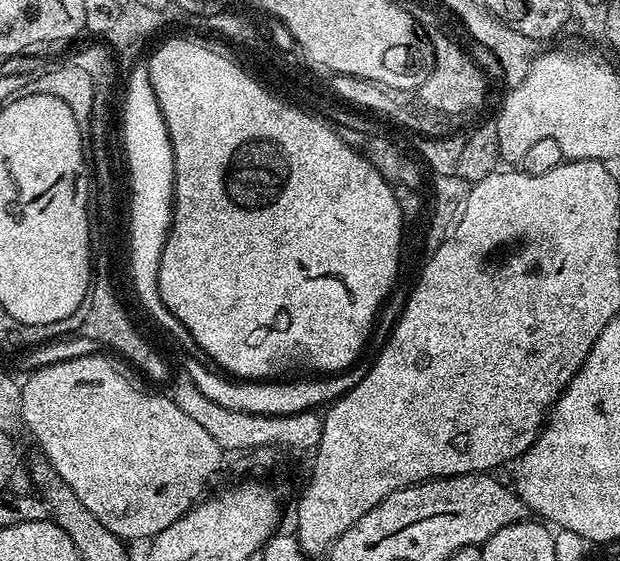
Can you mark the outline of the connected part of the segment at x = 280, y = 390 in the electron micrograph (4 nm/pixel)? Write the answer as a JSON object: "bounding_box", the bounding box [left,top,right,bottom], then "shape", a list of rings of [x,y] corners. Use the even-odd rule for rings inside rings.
{"bounding_box":[184,355,366,413],"shape":[[[196,355],[185,356],[188,357],[184,361],[184,369],[188,372],[185,373],[187,380],[193,381],[198,387],[198,391],[202,391],[202,395],[206,395],[209,399],[214,399],[214,403],[222,403],[222,407],[241,409],[247,413],[303,413],[320,407],[316,405],[327,406],[335,401],[336,398],[341,397],[343,393],[349,393],[364,378],[366,372],[365,366],[357,363],[342,373],[312,379],[316,381],[265,379],[251,383],[241,383],[236,379],[225,379],[223,376],[220,376],[221,378],[215,377],[211,373],[213,370],[199,356],[196,356],[197,358],[192,356]],[[223,379],[228,381],[223,381]]]}

